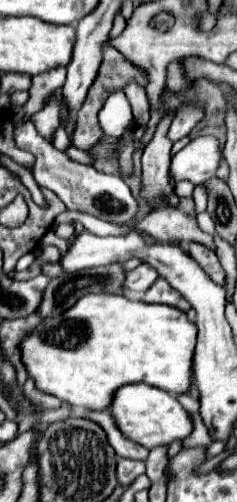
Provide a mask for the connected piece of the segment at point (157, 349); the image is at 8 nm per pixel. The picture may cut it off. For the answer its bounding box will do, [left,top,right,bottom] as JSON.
[22,294,196,410]

